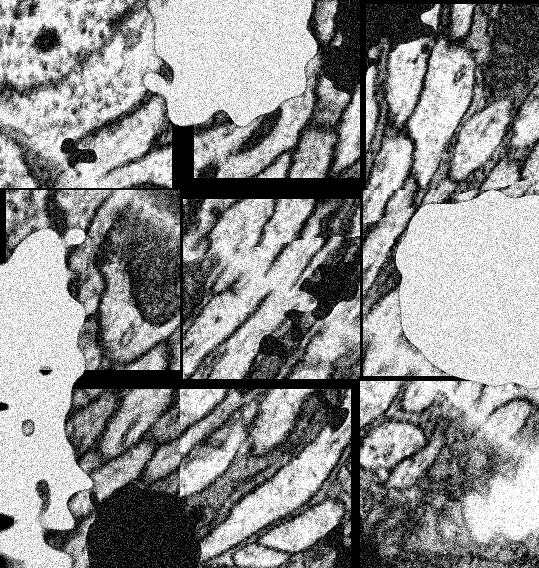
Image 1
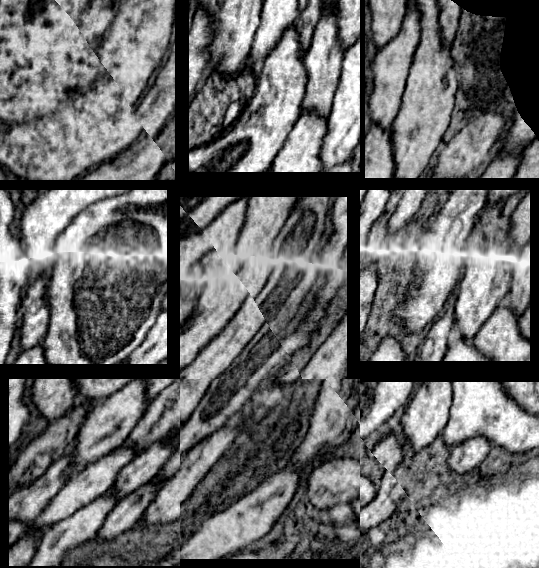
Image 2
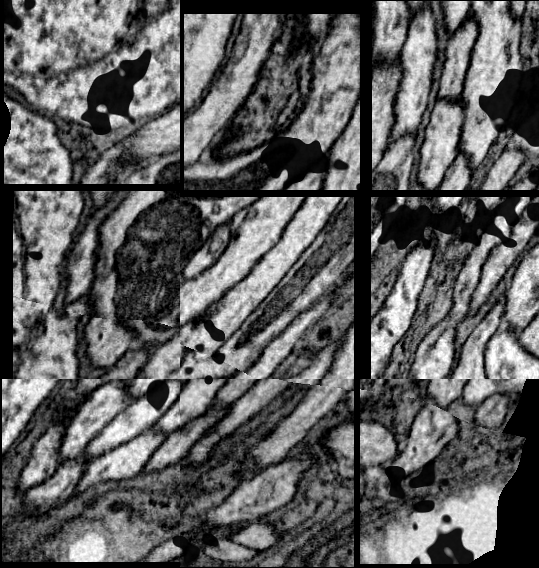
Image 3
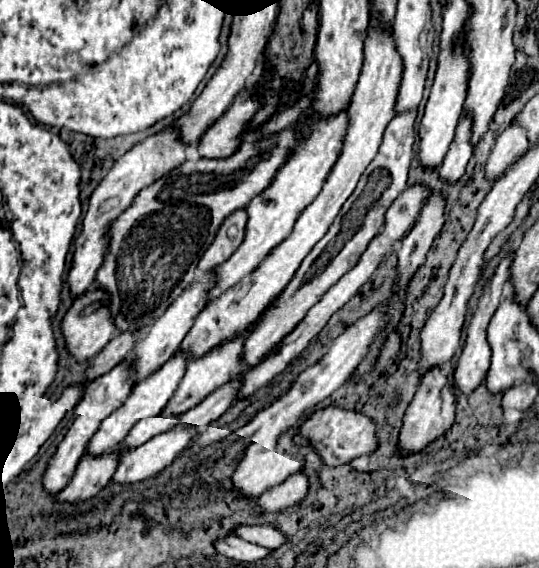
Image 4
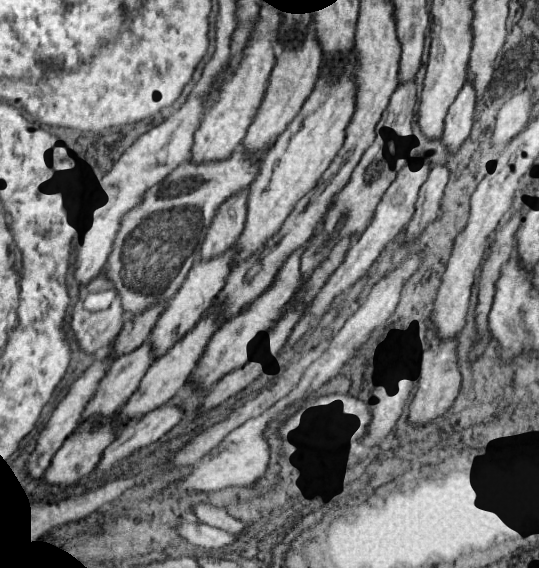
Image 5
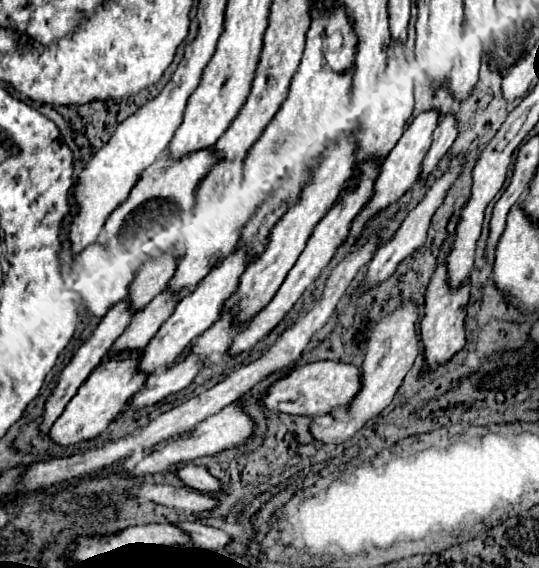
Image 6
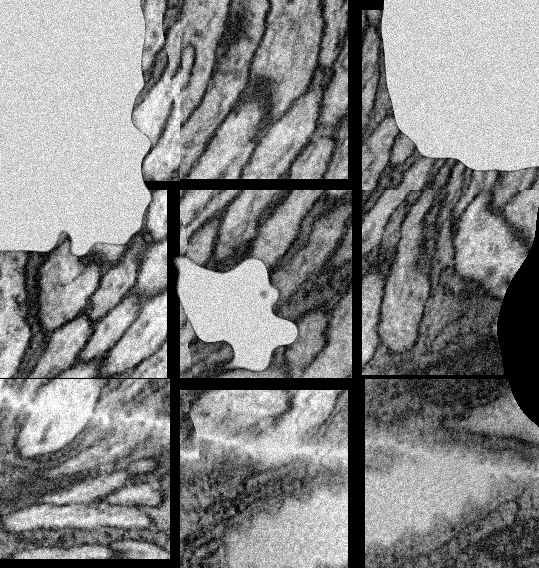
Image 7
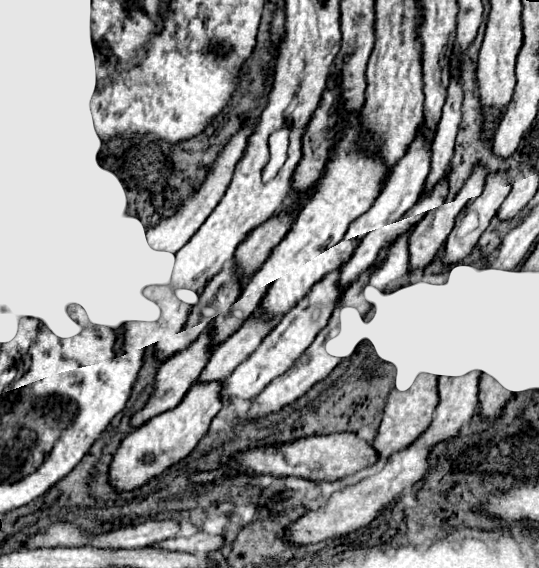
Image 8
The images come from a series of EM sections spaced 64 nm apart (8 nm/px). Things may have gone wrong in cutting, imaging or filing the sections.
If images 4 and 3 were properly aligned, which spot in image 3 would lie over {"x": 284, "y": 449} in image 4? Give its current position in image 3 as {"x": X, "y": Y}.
{"x": 294, "y": 453}

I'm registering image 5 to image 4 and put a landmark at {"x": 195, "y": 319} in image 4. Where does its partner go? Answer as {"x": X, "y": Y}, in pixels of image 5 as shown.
{"x": 195, "y": 315}

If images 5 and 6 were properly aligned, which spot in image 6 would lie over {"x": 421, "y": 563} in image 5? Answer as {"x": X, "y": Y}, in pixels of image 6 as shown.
{"x": 419, "y": 533}

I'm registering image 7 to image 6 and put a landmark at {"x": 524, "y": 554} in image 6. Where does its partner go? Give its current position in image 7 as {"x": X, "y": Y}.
{"x": 492, "y": 567}

